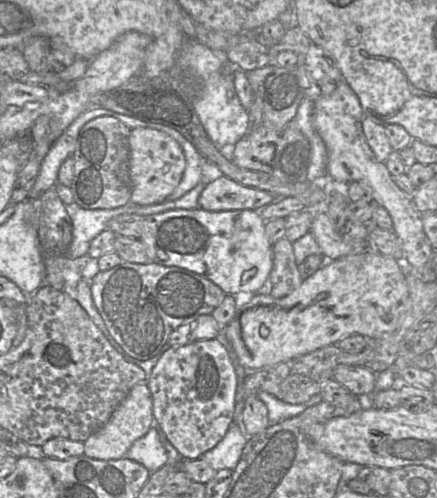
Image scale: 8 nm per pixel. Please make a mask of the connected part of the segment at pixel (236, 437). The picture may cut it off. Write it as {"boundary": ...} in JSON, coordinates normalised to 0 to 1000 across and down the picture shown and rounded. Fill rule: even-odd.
{"boundary":[[[531,849],[513,880],[483,904],[458,918],[490,944],[535,946],[572,876],[558,876],[549,859]]]}

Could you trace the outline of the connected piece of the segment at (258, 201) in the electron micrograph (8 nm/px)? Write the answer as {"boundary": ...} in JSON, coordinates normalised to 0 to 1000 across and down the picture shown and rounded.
{"boundary":[[[503,353],[471,369],[453,400],[453,418],[474,424],[593,424],[629,402],[616,386],[572,378],[517,353]]]}

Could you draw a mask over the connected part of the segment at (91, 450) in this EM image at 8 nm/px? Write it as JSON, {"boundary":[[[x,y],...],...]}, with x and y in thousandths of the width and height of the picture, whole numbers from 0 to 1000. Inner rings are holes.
{"boundary":[[[334,767],[311,771],[268,817],[249,845],[192,888],[192,914],[236,926],[286,920],[302,892],[352,853],[348,795]]]}

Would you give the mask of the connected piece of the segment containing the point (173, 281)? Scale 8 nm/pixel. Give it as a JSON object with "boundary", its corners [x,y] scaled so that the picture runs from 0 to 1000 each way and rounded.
{"boundary":[[[279,526],[245,544],[227,544],[206,564],[215,612],[261,683],[300,717],[336,725],[384,693],[391,669],[455,635],[483,631],[510,604],[515,590],[474,558],[432,542],[357,528],[311,530]]]}

